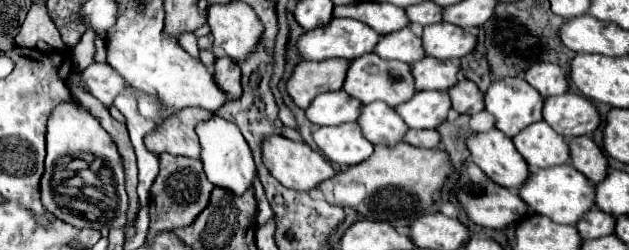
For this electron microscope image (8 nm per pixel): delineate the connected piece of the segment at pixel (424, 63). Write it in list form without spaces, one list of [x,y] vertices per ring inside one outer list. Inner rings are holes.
[[[424,57],[422,61],[412,63],[412,77],[416,91],[444,91],[456,83],[456,73],[460,67],[454,61],[440,61],[434,57]]]

